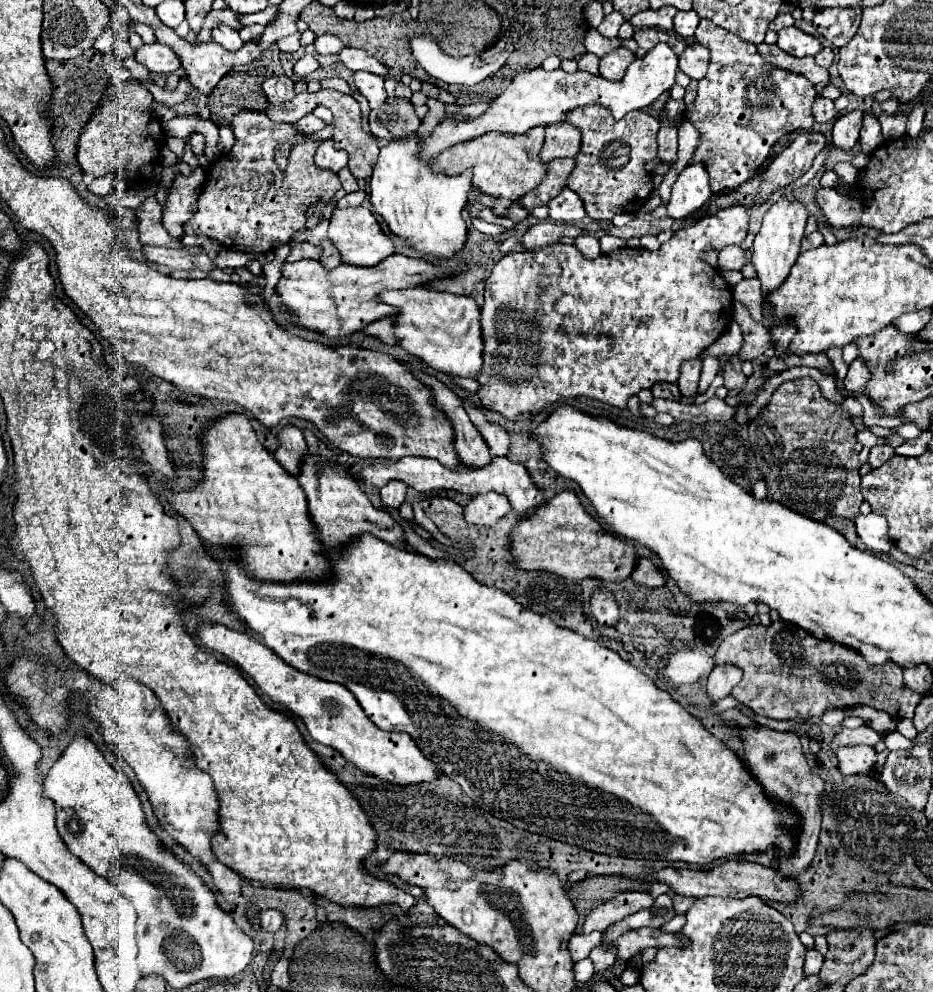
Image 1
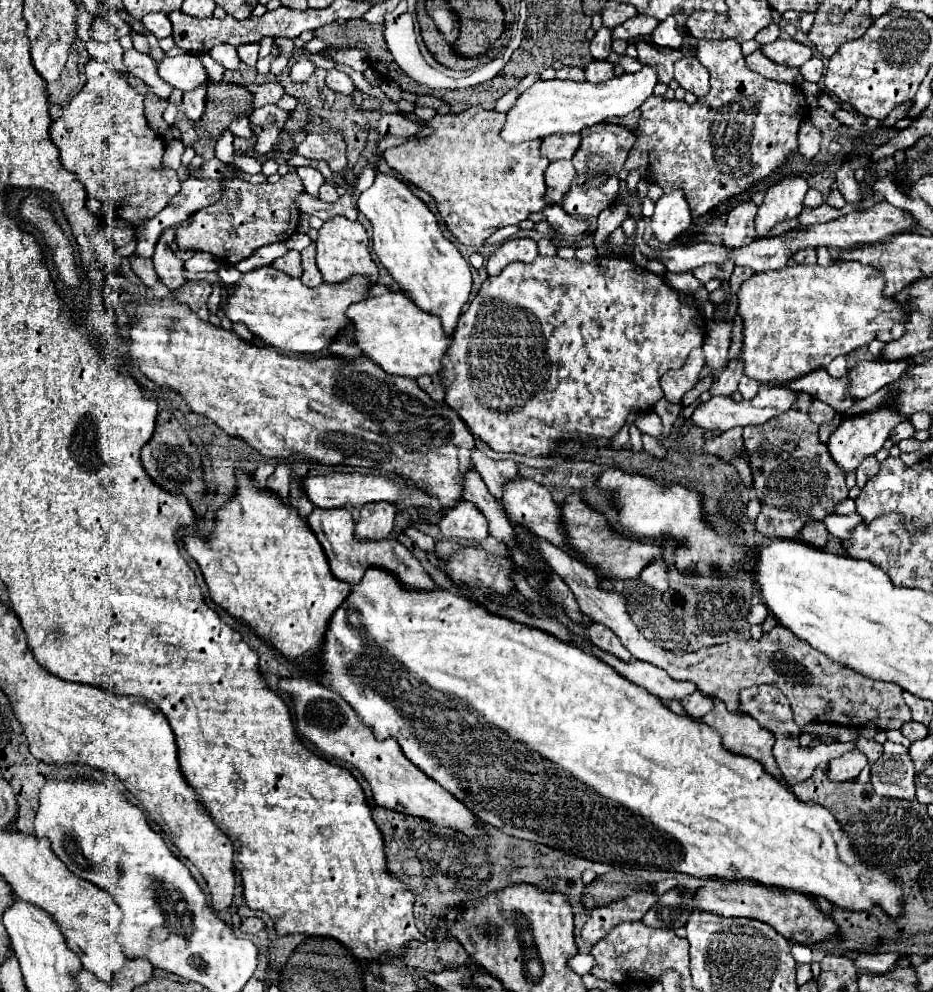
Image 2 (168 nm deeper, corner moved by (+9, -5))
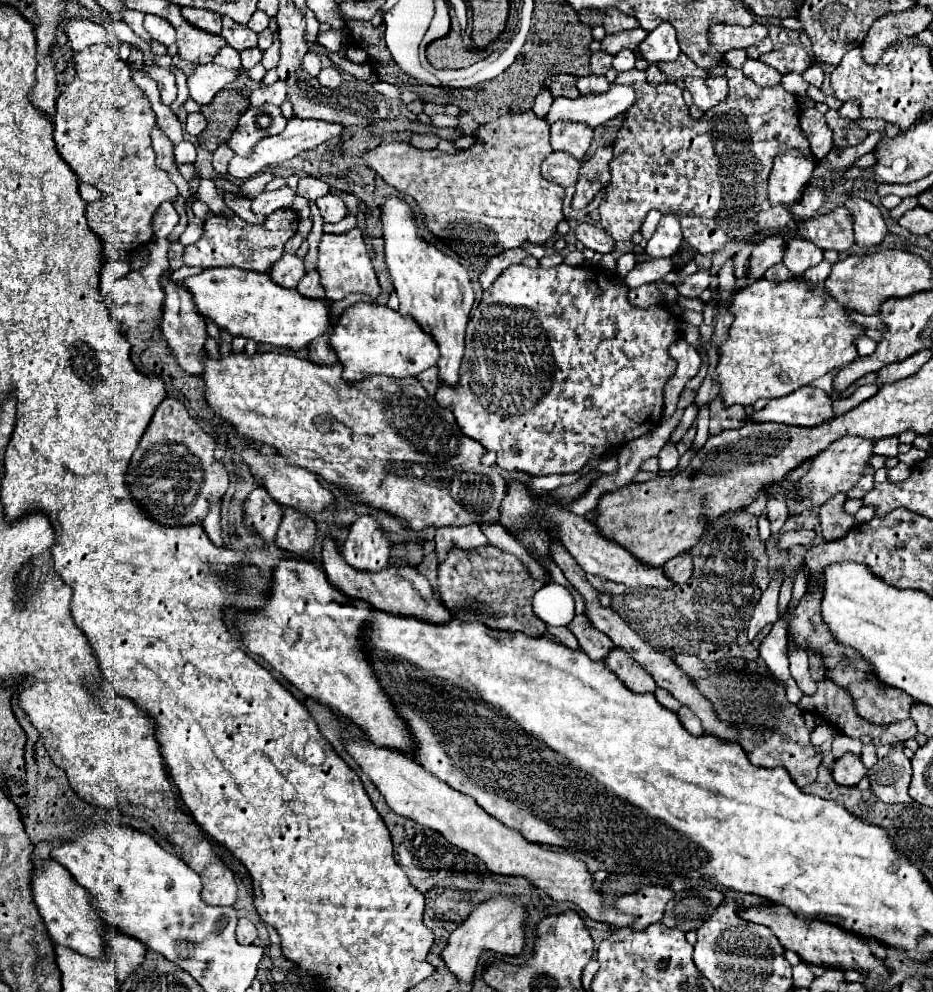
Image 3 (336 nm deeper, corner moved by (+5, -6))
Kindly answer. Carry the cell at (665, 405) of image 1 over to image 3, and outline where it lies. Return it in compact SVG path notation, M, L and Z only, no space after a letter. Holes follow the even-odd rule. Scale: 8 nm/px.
M799 388L795 394L789 394L787 398L775 398L769 400L769 404L755 412L749 422L781 422L791 426L819 426L827 420L835 418L831 398L819 388Z

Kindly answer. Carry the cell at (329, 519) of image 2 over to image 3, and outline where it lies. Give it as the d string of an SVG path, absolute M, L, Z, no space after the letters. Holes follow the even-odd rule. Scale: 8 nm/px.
M327 538L325 548L323 548L323 570L331 586L335 586L339 592L343 592L349 598L371 604L371 608L375 610L419 618L429 624L451 622L451 614L447 614L447 608L435 598L427 578L421 576L411 566L387 566L387 570L381 570L379 574L359 574L359 570L351 570L351 566L347 566L343 558L339 558L339 550L335 548L335 542Z

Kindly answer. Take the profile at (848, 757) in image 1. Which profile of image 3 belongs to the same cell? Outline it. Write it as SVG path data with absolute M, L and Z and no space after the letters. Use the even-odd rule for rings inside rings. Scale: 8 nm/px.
M855 754L841 756L833 766L833 780L841 786L857 786L865 776L867 768L863 766L861 758Z

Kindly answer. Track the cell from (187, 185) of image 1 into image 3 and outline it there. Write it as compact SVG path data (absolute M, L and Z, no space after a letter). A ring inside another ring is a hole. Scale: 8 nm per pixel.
M163 278L163 290L165 290L165 304L163 304L163 318L161 318L161 332L167 340L171 354L175 356L177 364L185 374L201 376L203 374L203 346L207 340L207 330L203 318L195 314L195 306L191 306L191 294L187 290L179 290L179 284L171 282L171 278Z

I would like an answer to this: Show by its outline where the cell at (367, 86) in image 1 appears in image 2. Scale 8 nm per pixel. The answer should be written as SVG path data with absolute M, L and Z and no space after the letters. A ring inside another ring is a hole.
M331 69L327 73L327 87L333 91L339 91L343 95L349 95L349 97L353 97L357 91L353 85L353 79L349 75L345 75L343 71L337 71L337 69Z

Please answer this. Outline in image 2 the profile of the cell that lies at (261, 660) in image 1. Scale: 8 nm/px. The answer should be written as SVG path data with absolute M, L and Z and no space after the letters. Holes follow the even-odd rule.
M283 677L279 679L277 687L279 691L287 693L293 699L297 727L301 735L307 741L311 741L321 753L335 757L339 761L345 761L355 769L359 769L361 775L367 779L377 805L399 809L415 817L425 817L433 823L459 829L469 837L479 835L475 815L461 801L457 801L449 791L445 791L439 783L427 777L417 765L413 765L403 755L395 739L387 737L383 741L377 741L371 729L359 721L351 705L347 705L347 701L339 697L339 693L333 693L327 687L319 685L319 681L315 679L309 681L305 677Z

